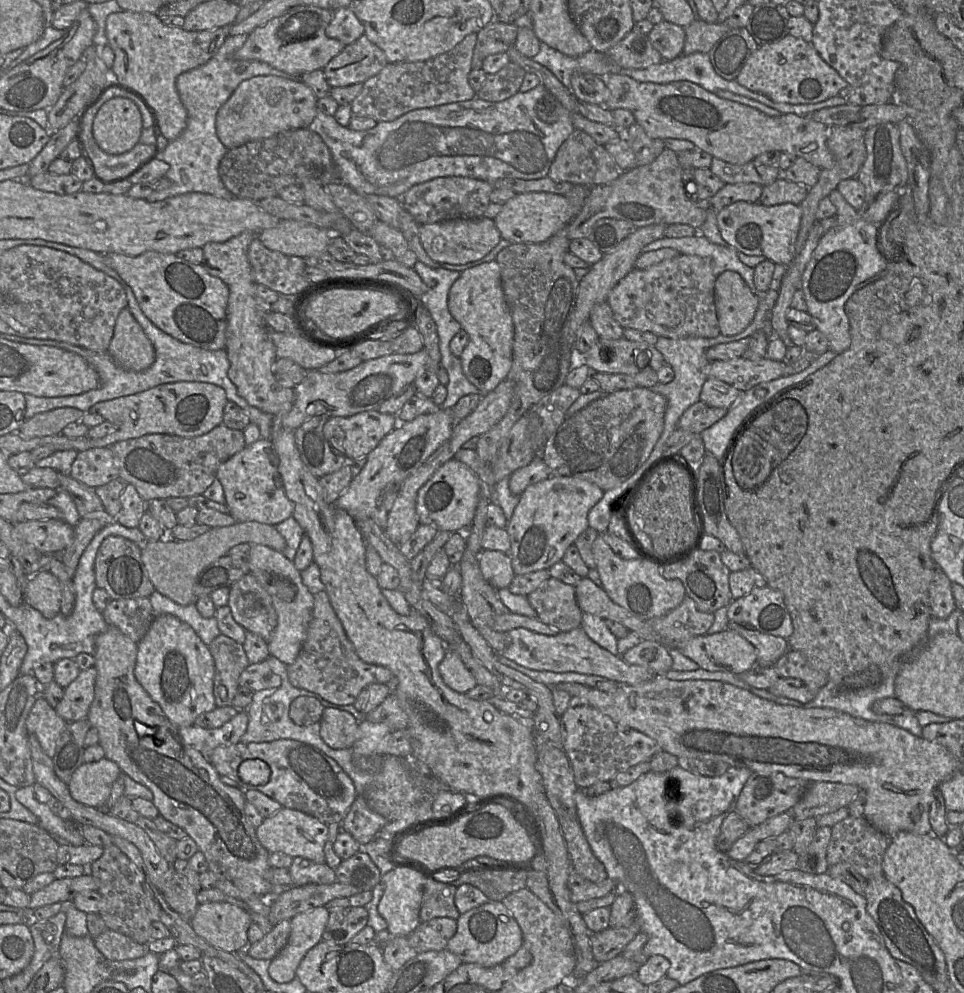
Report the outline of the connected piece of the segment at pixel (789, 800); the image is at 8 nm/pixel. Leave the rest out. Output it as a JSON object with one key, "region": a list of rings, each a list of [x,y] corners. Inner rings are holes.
{"region":[[[751,773],[736,804],[738,813],[750,826],[761,825],[769,818],[790,811],[804,795],[810,782],[782,773]]]}

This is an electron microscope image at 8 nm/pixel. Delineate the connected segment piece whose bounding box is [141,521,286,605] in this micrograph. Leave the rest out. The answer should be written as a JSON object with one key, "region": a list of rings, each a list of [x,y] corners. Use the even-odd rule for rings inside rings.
{"region":[[[257,521],[238,522],[224,527],[213,527],[192,540],[174,540],[169,537],[145,541],[141,545],[141,559],[156,591],[180,605],[195,603],[193,593],[197,576],[212,562],[227,555],[235,545],[260,544],[282,552],[286,547],[284,537],[274,525]]]}

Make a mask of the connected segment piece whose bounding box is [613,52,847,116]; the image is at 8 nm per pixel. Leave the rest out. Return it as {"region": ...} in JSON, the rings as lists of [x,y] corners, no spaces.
{"region":[[[696,52],[690,55],[681,54],[680,56],[678,56],[673,60],[663,60],[661,63],[652,65],[645,69],[626,69],[626,68],[621,68],[616,64],[616,69],[613,72],[613,74],[626,75],[639,82],[652,82],[652,83],[658,83],[658,84],[666,84],[674,81],[687,80],[713,93],[716,90],[728,90],[732,93],[748,97],[770,108],[773,108],[782,114],[792,113],[799,116],[810,116],[813,112],[816,112],[818,110],[834,107],[834,106],[840,106],[847,103],[847,99],[841,97],[840,95],[834,96],[825,101],[818,102],[815,104],[794,105],[794,104],[788,104],[788,103],[773,102],[767,96],[760,93],[753,92],[747,89],[746,87],[740,85],[736,80],[726,80],[723,77],[719,76],[713,69],[708,53],[702,53],[702,52]]]}

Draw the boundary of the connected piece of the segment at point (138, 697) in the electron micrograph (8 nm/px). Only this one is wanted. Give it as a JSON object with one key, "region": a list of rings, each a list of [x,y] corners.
{"region":[[[109,626],[95,638],[93,657],[97,675],[94,699],[86,718],[98,732],[98,744],[103,748],[105,757],[114,761],[120,770],[134,781],[151,790],[152,802],[159,815],[185,830],[195,841],[206,858],[208,870],[215,876],[217,889],[242,900],[248,897],[274,897],[271,896],[271,872],[268,862],[270,853],[262,846],[255,828],[247,820],[244,811],[245,791],[237,786],[226,785],[220,780],[221,775],[210,761],[184,742],[178,728],[139,684],[134,675],[137,649],[138,644],[116,627]]]}

